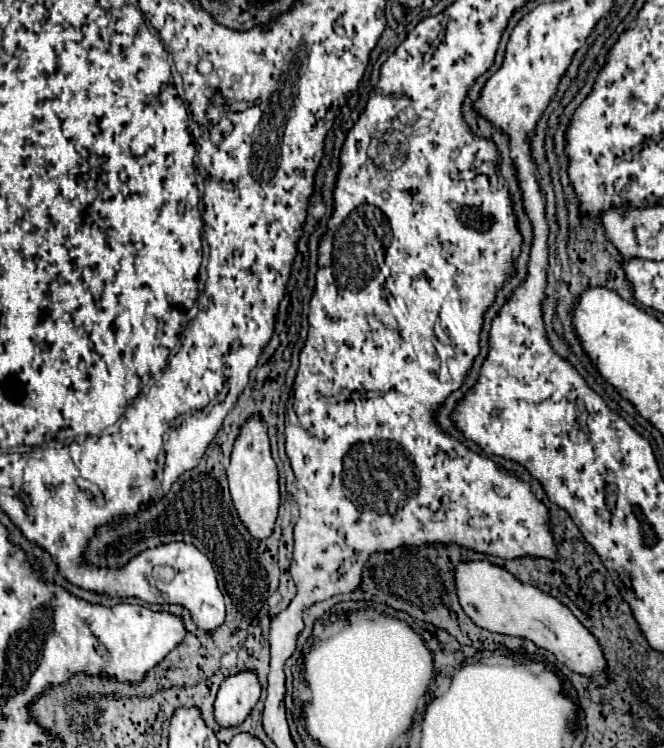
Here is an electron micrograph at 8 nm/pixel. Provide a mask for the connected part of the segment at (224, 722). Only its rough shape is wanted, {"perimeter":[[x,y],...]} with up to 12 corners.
{"perimeter":[[247,670],[221,684],[215,706],[221,728],[239,726],[261,686]]}

